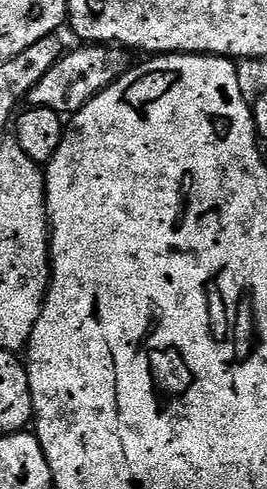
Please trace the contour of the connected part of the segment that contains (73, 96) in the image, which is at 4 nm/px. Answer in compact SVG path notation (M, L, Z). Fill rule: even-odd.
M77 45L74 51L66 50L47 73L28 93L27 103L31 107L46 107L62 117L72 117L91 97L110 87L116 79L123 77L131 66L130 52L116 45Z

